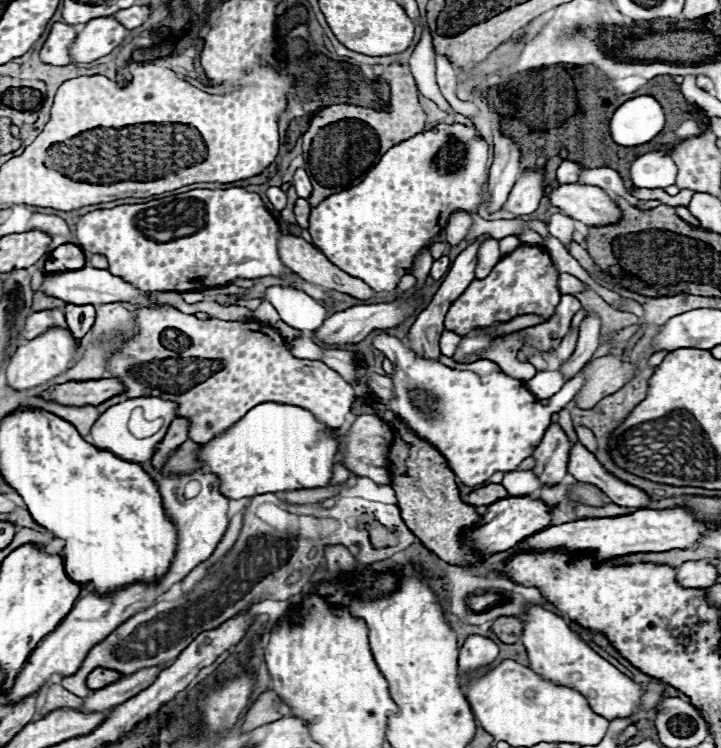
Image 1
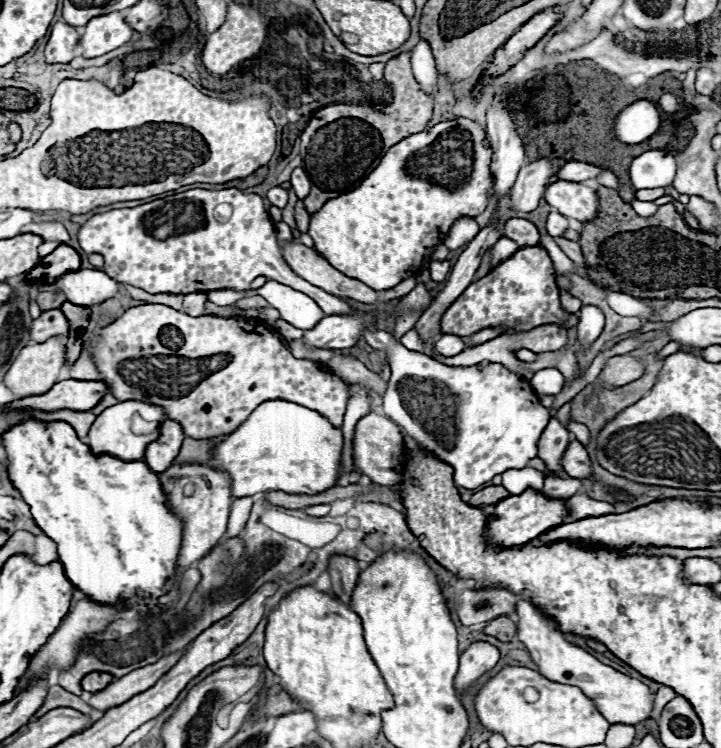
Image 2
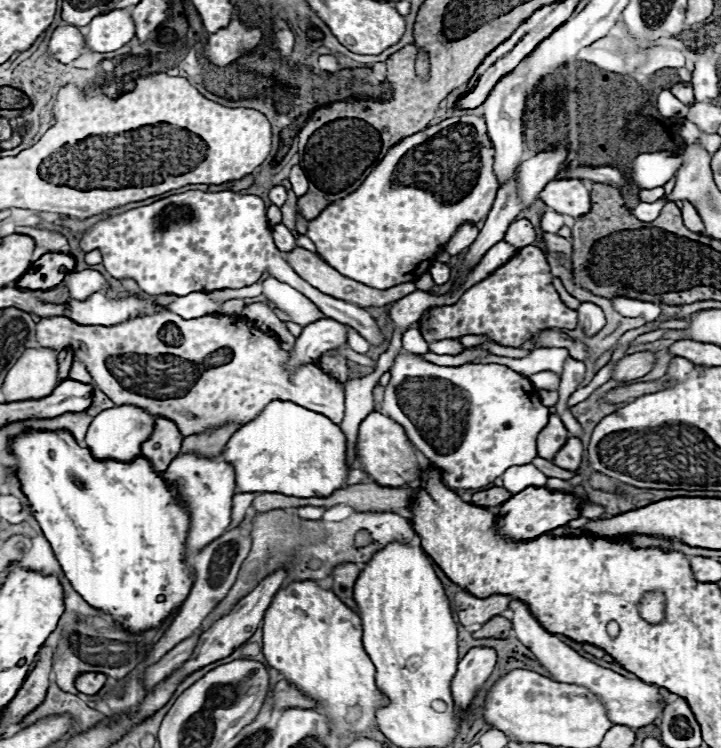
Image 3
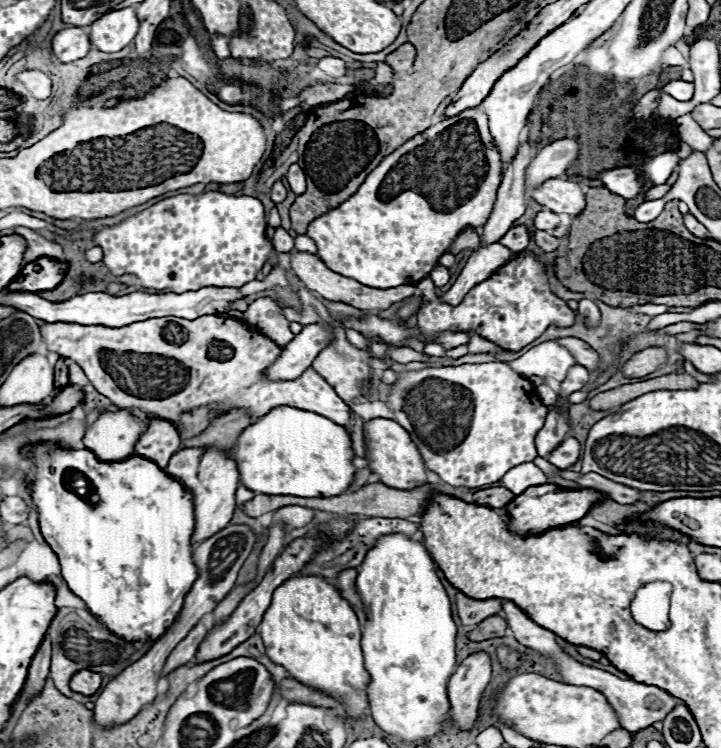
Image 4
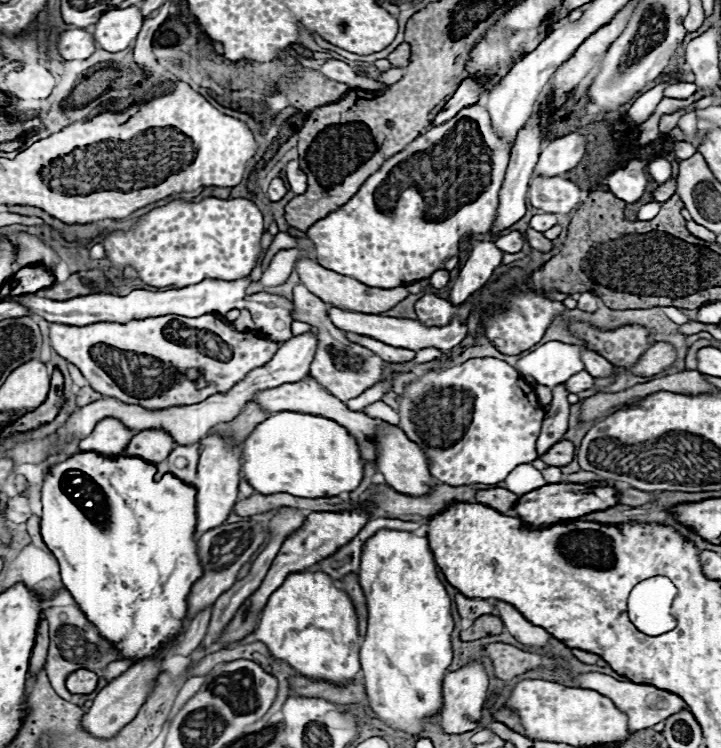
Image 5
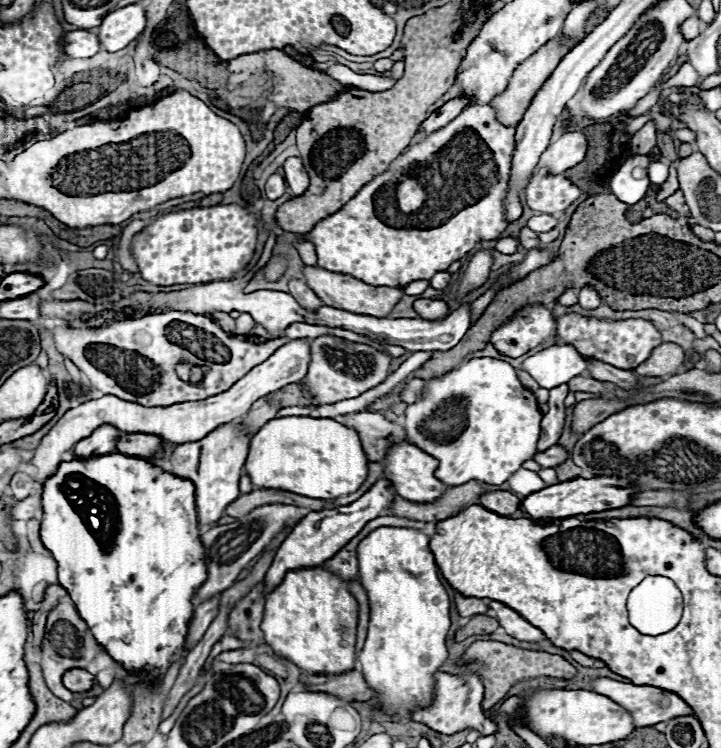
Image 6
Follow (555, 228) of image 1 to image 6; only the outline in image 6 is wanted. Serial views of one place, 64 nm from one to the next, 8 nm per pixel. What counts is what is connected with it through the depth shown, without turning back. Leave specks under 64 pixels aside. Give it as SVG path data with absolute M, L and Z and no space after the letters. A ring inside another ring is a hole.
M538 214L538 216L532 216L532 218L528 220L528 228L534 230L536 234L548 232L548 230L552 230L556 224L558 224L558 220L556 220L556 216L552 216L552 214Z

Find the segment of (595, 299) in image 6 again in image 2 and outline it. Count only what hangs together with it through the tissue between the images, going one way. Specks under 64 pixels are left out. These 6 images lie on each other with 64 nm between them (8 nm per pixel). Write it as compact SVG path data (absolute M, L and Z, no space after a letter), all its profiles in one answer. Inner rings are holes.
M582 306L580 308L580 322L578 322L578 338L582 348L588 348L604 328L604 314L596 306Z

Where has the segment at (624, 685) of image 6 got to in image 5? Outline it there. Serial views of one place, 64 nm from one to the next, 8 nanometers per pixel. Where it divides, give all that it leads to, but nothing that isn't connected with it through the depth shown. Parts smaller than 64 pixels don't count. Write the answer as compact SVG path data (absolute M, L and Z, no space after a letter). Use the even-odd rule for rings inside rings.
M590 672L590 674L580 674L576 678L576 682L582 686L582 688L590 688L590 690L596 690L600 692L602 696L608 696L622 712L628 714L628 728L630 732L636 732L636 730L644 730L644 728L652 728L654 724L666 720L668 716L676 714L676 712L682 712L686 710L688 706L684 704L684 700L680 700L680 696L672 694L672 692L664 692L660 688L654 688L654 686L648 686L648 684L634 684L630 680L626 682L620 682L620 680L614 680L612 676L606 676L606 674L600 674L600 672Z

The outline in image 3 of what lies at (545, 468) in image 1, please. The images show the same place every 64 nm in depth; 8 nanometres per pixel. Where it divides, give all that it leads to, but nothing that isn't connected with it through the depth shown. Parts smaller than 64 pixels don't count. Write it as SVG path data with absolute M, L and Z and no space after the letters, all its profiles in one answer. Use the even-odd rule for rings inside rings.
M550 414L546 428L538 434L536 440L538 456L552 460L556 452L566 444L566 440L568 440L568 430L564 428L562 420L556 414Z

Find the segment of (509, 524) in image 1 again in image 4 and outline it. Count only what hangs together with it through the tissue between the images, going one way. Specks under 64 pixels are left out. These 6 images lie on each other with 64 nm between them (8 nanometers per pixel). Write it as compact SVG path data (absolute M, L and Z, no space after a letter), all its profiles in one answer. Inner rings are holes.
M542 484L542 486L532 486L520 496L516 496L508 506L506 512L510 516L510 530L516 534L538 534L548 528L558 528L570 522L580 520L586 516L596 504L600 504L608 494L594 490L594 488L580 488L580 490L566 490L556 484Z

